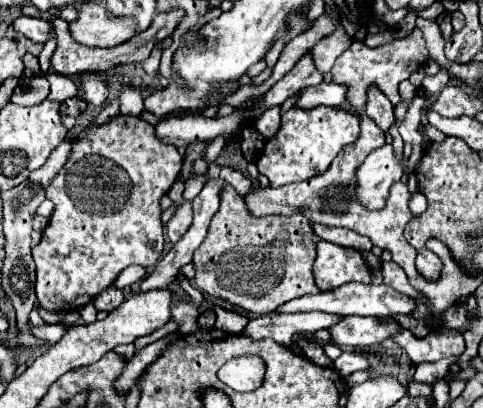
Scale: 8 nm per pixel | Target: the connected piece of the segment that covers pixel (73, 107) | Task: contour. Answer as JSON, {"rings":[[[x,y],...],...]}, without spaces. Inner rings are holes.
{"rings":[[[69,98],[61,104],[61,114],[67,116],[79,116],[87,108],[87,102],[83,98]]]}

